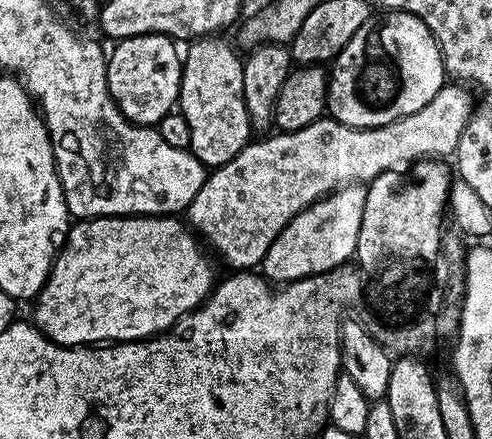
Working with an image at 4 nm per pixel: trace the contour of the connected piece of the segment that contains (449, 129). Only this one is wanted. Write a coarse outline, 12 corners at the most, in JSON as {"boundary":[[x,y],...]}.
{"boundary":[[453,81],[419,113],[322,117],[206,174],[188,226],[260,268],[315,201],[452,156],[473,116]]}

